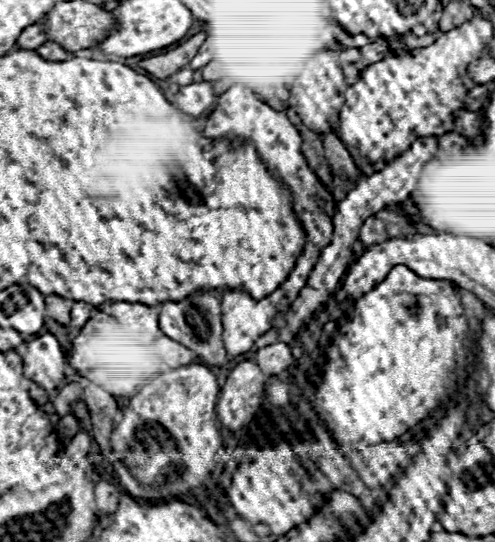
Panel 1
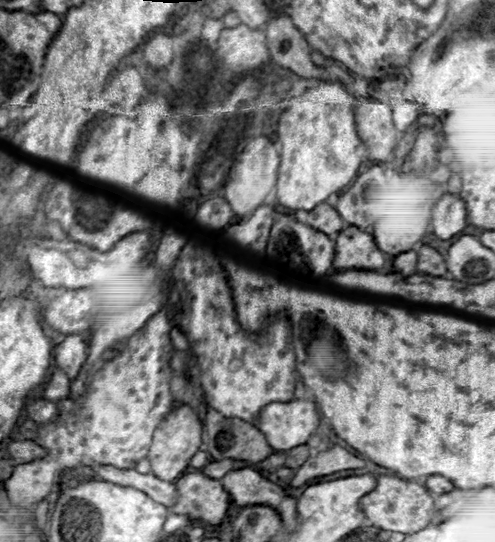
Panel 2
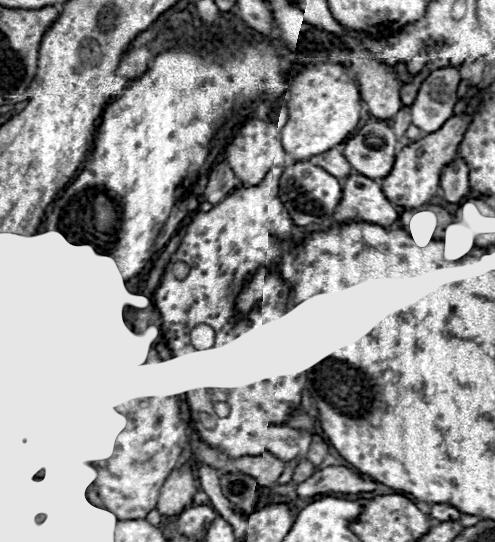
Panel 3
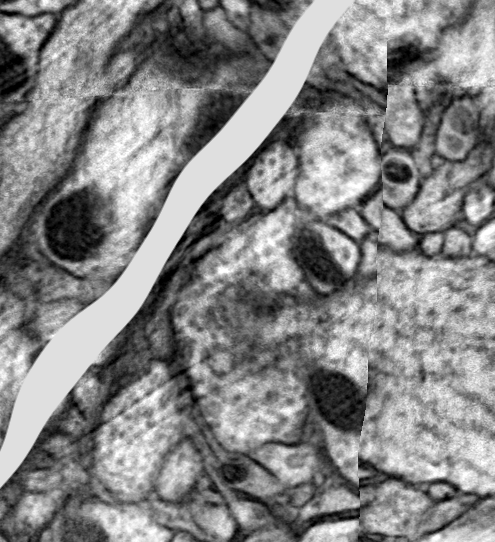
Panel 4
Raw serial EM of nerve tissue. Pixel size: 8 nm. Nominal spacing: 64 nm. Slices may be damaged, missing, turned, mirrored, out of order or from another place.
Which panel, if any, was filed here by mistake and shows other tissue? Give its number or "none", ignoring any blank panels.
none

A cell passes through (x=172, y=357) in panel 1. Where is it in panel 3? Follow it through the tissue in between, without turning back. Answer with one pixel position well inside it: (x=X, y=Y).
(x=333, y=162)

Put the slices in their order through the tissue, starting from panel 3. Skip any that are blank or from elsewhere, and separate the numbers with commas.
3, 4, 2, 1

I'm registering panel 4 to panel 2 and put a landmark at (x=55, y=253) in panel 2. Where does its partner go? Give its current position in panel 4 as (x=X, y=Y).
(x=29, y=270)

